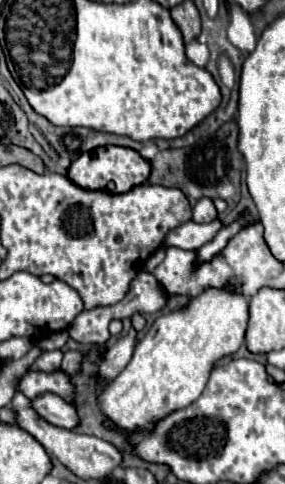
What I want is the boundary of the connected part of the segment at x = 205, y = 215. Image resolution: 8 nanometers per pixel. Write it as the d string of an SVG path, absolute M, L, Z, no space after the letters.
M207 197L199 199L197 205L193 207L193 221L195 221L195 223L211 223L215 217L217 217L215 205L213 205L213 201L207 199Z

